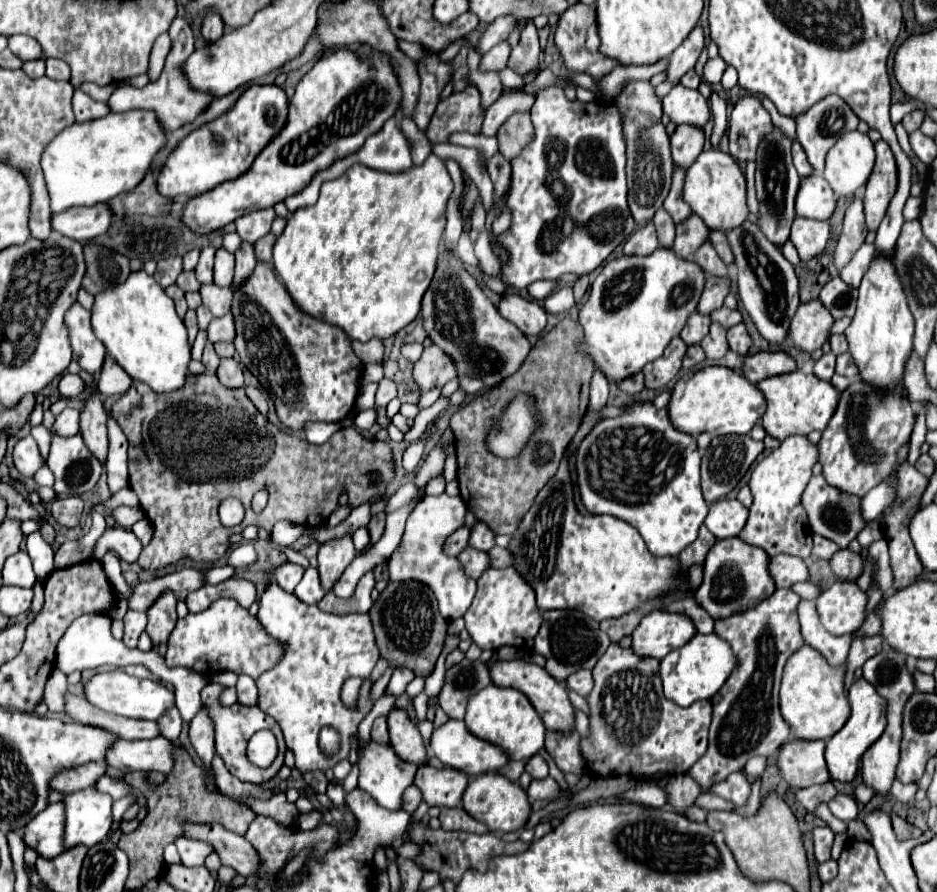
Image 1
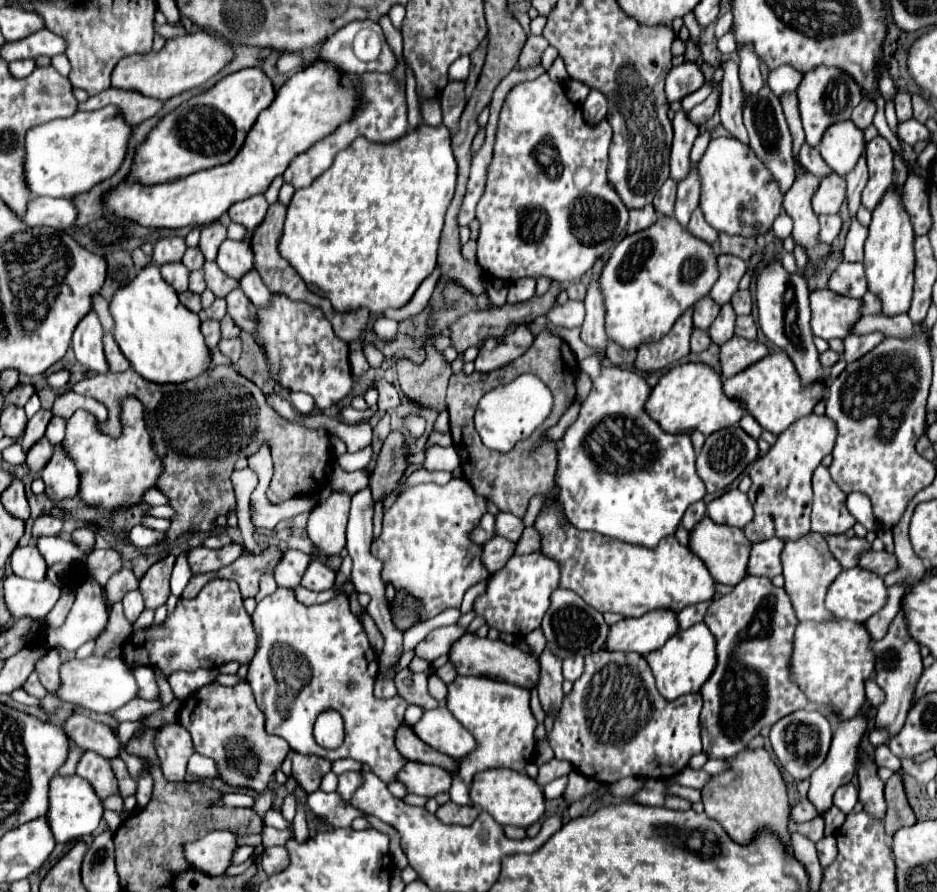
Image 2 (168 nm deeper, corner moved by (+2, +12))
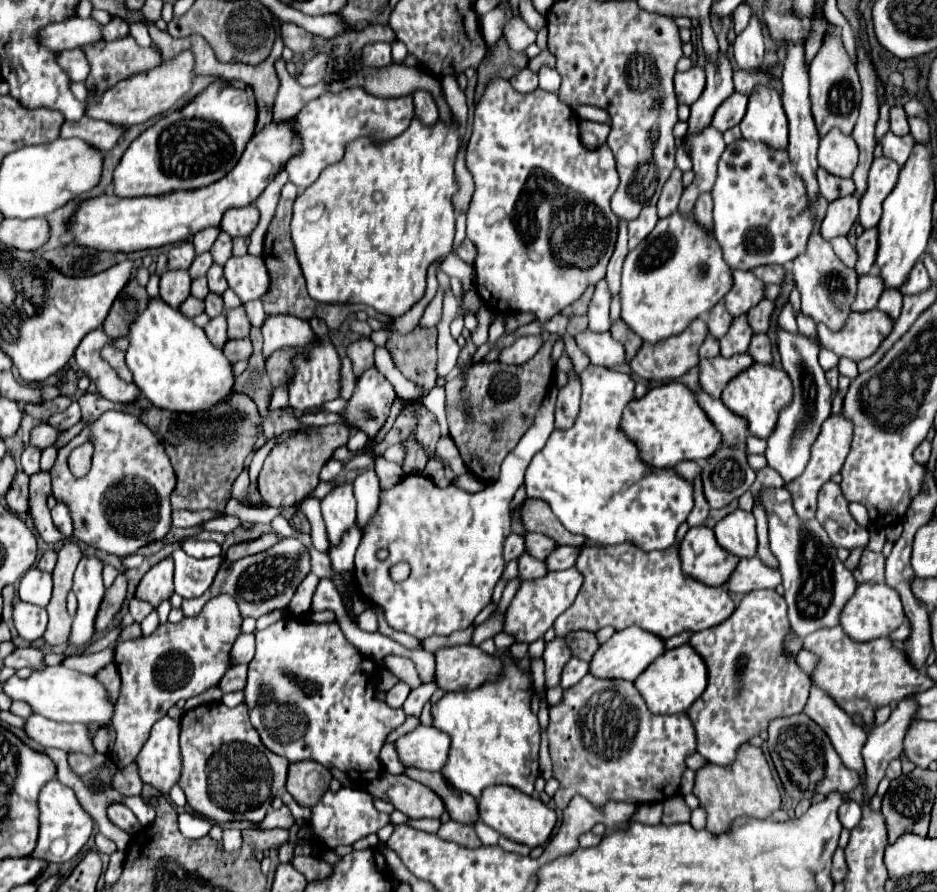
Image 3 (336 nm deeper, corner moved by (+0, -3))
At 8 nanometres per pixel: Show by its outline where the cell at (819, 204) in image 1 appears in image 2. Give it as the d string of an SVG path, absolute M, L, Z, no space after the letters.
M830 173L820 181L820 187L812 199L816 215L834 215L846 199L846 181L836 173Z

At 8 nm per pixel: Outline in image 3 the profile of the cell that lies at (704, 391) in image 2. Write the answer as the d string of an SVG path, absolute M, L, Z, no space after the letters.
M670 382L658 388L652 388L644 398L636 398L624 410L624 432L636 440L640 456L652 466L676 466L680 460L706 460L720 446L720 432L712 428L712 420L702 410L696 400L696 394L680 384Z

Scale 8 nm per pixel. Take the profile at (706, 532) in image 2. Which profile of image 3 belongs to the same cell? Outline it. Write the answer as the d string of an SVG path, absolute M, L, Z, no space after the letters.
M708 526L690 528L678 548L684 574L706 586L724 586L740 562L716 542Z

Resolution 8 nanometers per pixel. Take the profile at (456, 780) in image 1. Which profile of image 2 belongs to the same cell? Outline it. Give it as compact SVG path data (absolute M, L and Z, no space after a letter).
M408 761L396 779L406 787L408 793L424 797L434 797L438 793L444 793L450 789L452 783L452 775L446 773L444 769L414 761Z

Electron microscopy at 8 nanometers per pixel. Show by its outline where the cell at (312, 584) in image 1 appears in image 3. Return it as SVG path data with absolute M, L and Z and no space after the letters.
M320 580L318 588L316 588L314 596L312 596L312 610L314 612L332 610L332 612L336 612L338 618L346 616L342 600L340 600L340 594L338 594L338 590L336 590L332 580Z

